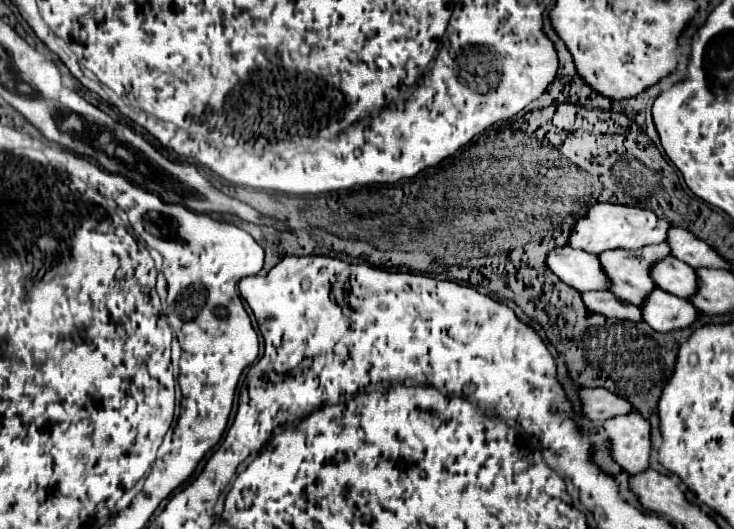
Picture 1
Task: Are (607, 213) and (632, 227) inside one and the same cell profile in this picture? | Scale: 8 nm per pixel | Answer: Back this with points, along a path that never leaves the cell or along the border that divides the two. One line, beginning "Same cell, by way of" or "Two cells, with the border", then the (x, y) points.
Same cell, by way of (624, 231)

